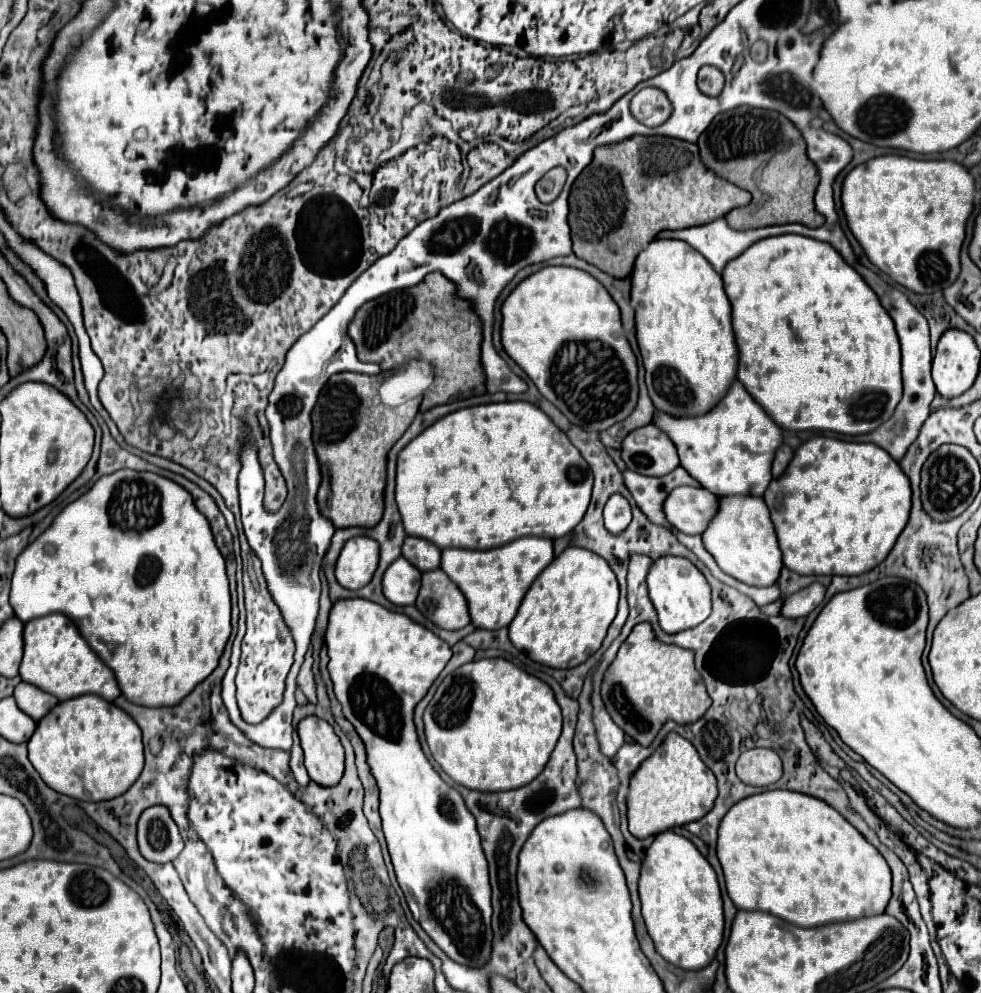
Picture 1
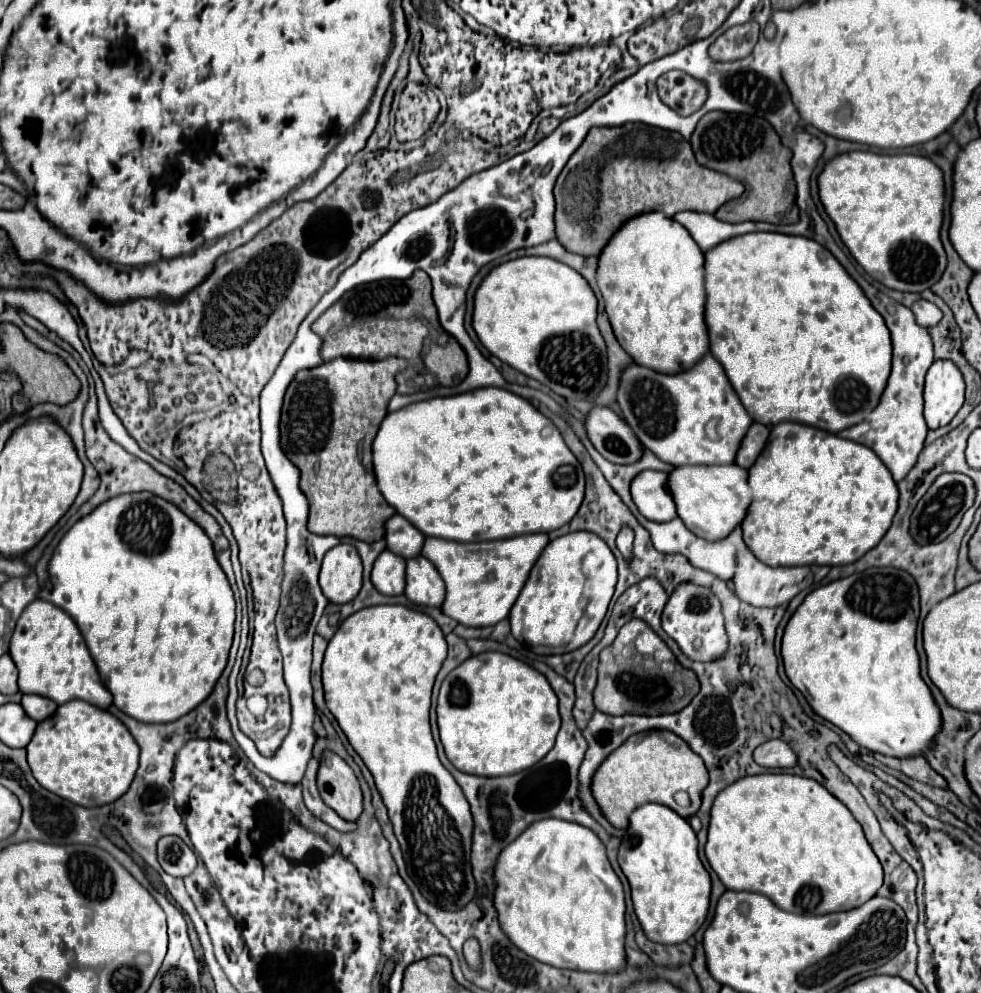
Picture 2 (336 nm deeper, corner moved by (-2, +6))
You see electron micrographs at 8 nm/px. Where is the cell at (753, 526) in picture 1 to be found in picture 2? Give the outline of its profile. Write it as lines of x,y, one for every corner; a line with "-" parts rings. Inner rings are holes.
690,465
676,467
668,477
668,487
674,497
678,517
698,537
706,541
720,541
728,537
748,515
752,491
748,485
748,471
738,465

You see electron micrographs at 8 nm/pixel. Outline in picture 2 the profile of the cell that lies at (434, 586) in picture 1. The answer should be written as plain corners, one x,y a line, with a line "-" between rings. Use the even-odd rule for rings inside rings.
426,557
408,559
406,567
406,597
416,605
442,607
446,599
446,585
438,569

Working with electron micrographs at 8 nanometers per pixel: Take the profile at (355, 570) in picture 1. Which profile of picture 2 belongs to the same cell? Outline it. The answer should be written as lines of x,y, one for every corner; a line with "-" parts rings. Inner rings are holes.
340,543
326,553
320,585
330,603
350,603
362,587
362,561
354,545

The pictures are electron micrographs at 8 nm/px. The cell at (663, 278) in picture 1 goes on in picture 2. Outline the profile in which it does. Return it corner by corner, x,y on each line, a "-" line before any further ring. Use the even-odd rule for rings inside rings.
642,213
630,219
628,225
622,225
622,229
610,239
610,245
606,245
600,253
596,275
614,335
634,363
664,375
674,375
692,369
694,363
710,351
708,327
704,319
704,253
690,233
674,219
656,213

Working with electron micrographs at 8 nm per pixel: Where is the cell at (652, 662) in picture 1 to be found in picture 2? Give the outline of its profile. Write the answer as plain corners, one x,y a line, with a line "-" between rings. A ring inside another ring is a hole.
630,619
618,633
618,637
614,639
612,645
608,645
606,649
602,649
600,653
600,665
598,665
598,685
594,689
594,705
598,711
604,711
608,715
660,715
660,713
674,713
684,709
694,695
700,691
700,683
696,679
696,673
690,669
684,669
674,653
668,649
668,645
642,621
642,619
-
662,673
672,673
668,677
680,677
676,679
676,691
674,685
668,685
670,699
674,703
666,703
666,707
662,707
662,695
660,695
660,687
650,681
650,679
658,679
662,677
-
680,687
684,689
680,693
-
656,691
656,693
654,693

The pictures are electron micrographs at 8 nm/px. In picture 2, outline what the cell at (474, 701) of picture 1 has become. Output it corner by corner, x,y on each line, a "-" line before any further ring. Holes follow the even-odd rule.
498,651
472,655
448,673
436,715
448,761
464,773
482,777
514,775
536,765
554,747
561,726
558,697
546,677

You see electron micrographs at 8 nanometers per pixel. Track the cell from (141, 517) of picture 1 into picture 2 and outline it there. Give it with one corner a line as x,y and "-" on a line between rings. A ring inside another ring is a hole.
150,491
124,493
100,503
60,539
48,561
48,575
52,587
42,587
36,599
64,609
76,621
120,711
146,723
166,723
192,711
212,693
232,647
234,595
216,561
210,537
176,505

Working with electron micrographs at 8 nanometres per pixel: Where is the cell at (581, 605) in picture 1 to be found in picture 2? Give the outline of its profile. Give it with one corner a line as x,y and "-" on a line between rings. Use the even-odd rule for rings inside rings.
578,531
550,541
510,611
512,635
532,643
538,655
580,649
598,631
614,595
616,577
616,557
598,535

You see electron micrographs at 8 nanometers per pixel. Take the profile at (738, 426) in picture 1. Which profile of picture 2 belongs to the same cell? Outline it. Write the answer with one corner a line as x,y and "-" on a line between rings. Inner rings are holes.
710,353
690,371
676,375
662,375
632,363
622,373
618,405
622,417
636,431
642,445
674,467
736,463
740,443
752,425
722,365
-
710,421
716,423
718,439
710,439
706,433

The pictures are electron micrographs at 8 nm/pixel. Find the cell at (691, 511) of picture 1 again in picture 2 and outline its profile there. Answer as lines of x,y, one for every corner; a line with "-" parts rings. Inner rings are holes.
644,471
632,481
632,499
638,511
658,523
676,519
676,503
668,493
668,473
662,471

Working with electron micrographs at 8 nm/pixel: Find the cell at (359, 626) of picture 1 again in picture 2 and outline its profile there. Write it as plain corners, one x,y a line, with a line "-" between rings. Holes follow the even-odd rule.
404,605
364,607
352,613
328,641
322,665
322,683
330,713
336,717
350,745
374,777
376,789
388,809
394,835
400,843
408,875
430,903
446,911
460,911
478,891
470,863
474,819
460,785
436,755
428,723
432,685
446,653
448,645
444,633
432,617

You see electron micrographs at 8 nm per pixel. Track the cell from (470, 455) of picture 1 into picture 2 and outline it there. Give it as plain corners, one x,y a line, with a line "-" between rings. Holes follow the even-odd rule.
476,389
454,397
436,397
420,403
412,403
396,413
388,413
386,419
380,425
380,431
374,439
374,471
378,489
384,495
384,499
402,515
406,517
422,535
426,537
438,537
448,541
494,541
494,539
510,539
514,535
522,533
550,533
554,529
560,529
566,525
578,511
582,499
584,499
584,471
582,465
578,465
578,459
564,443
560,431
556,425
542,415
536,407
532,407
524,397
514,395
506,389

